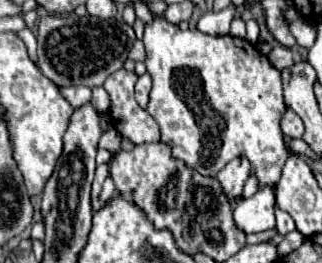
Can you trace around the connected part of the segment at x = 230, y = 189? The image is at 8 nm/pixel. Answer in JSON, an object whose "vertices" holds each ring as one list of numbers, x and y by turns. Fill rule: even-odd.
{"vertices":[[235,157,233,161,229,161,219,173,217,173,217,179,221,181,221,185,225,187,225,195,229,195,233,207,237,205,239,197,241,197,241,191,243,191,243,185,249,177,249,171,251,171,251,165,245,157]]}

